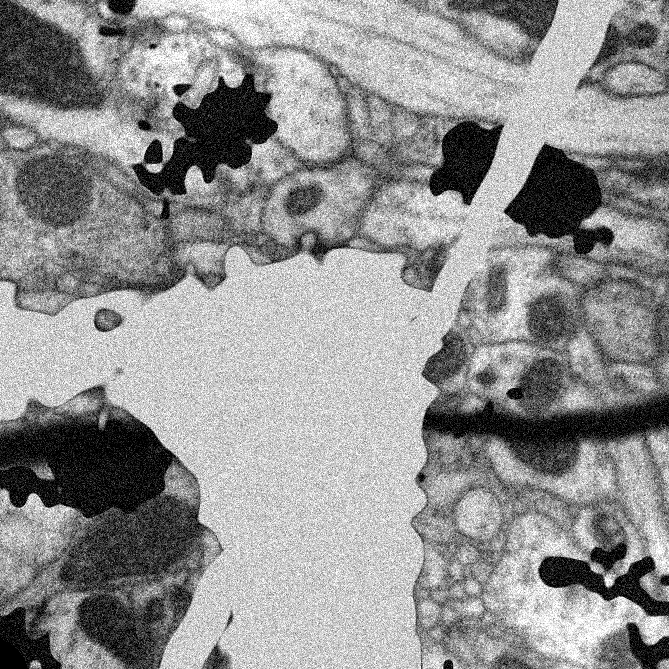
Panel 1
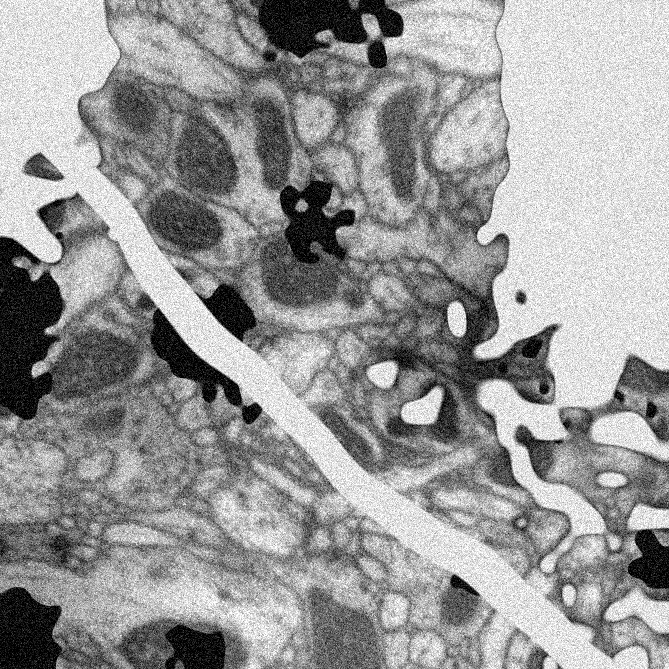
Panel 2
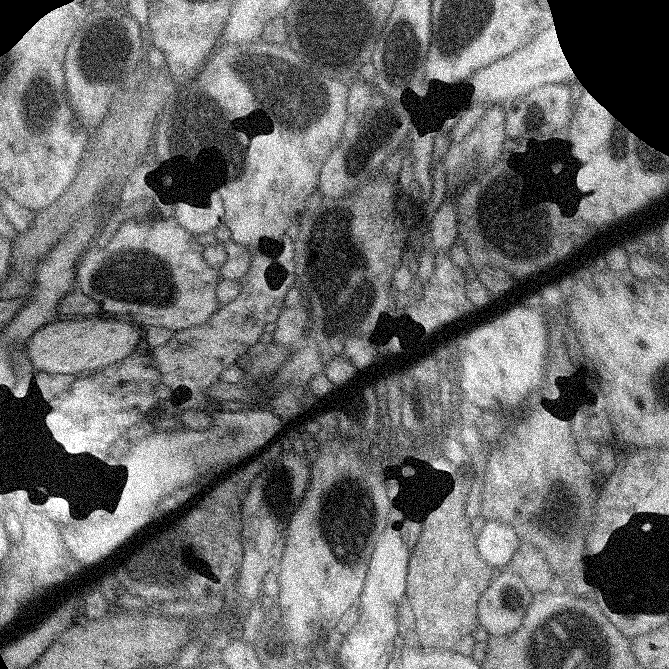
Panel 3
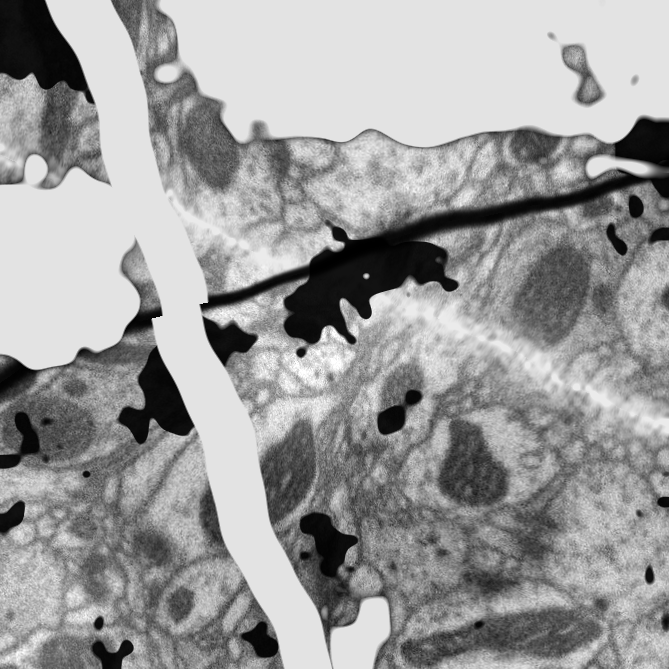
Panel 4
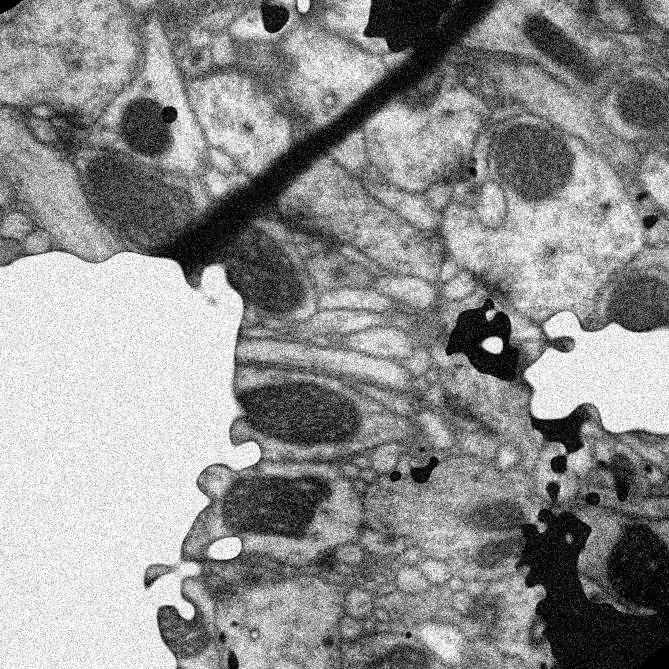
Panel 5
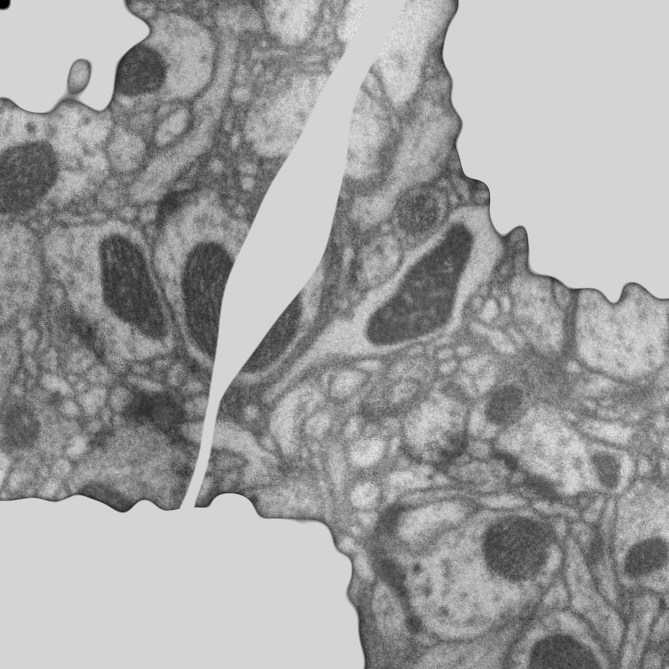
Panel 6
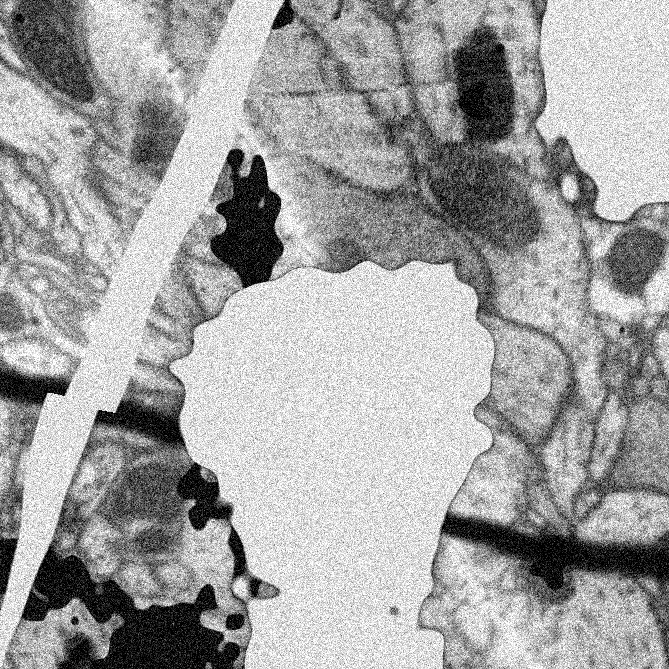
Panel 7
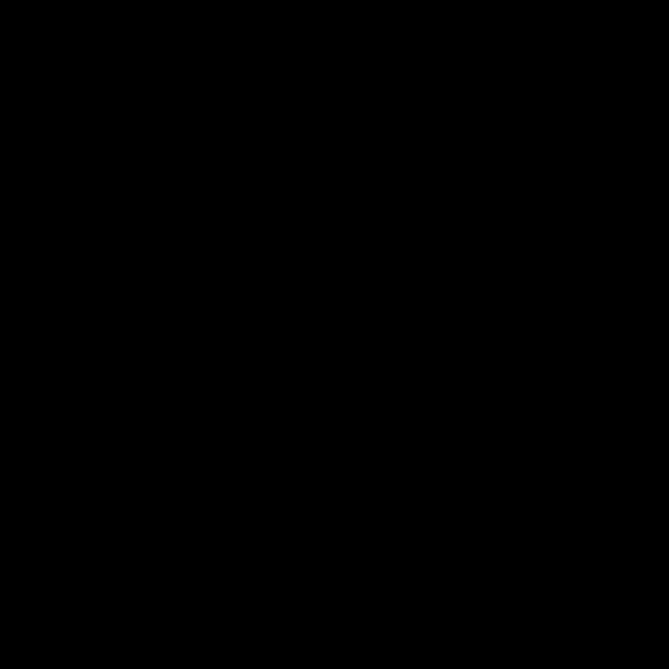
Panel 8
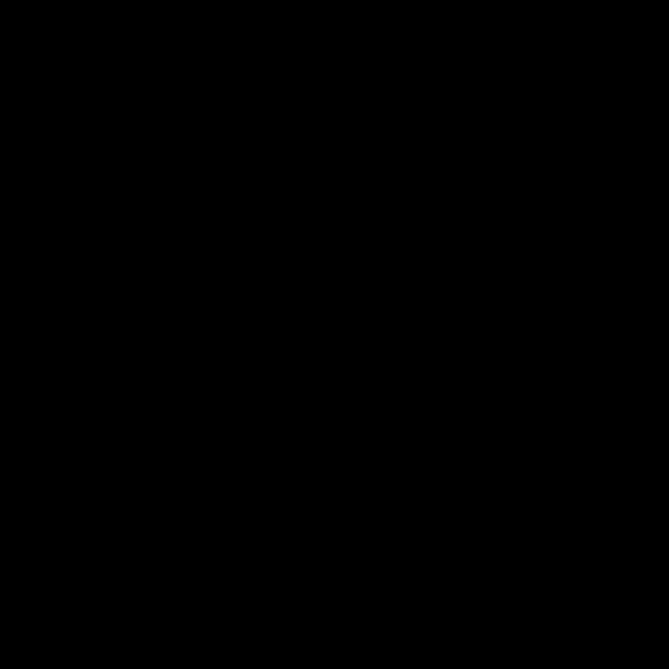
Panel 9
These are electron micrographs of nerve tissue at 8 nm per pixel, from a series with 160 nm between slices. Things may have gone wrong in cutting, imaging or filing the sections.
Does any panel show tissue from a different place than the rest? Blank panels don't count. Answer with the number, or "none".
7

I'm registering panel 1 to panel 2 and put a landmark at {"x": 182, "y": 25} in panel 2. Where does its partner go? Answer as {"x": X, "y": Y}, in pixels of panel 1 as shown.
{"x": 654, "y": 212}

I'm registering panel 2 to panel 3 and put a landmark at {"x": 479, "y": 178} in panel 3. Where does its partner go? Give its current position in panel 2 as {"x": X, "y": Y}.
{"x": 92, "y": 381}

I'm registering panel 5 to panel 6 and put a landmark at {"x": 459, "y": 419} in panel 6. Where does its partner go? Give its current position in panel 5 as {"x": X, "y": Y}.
{"x": 400, "y": 223}

